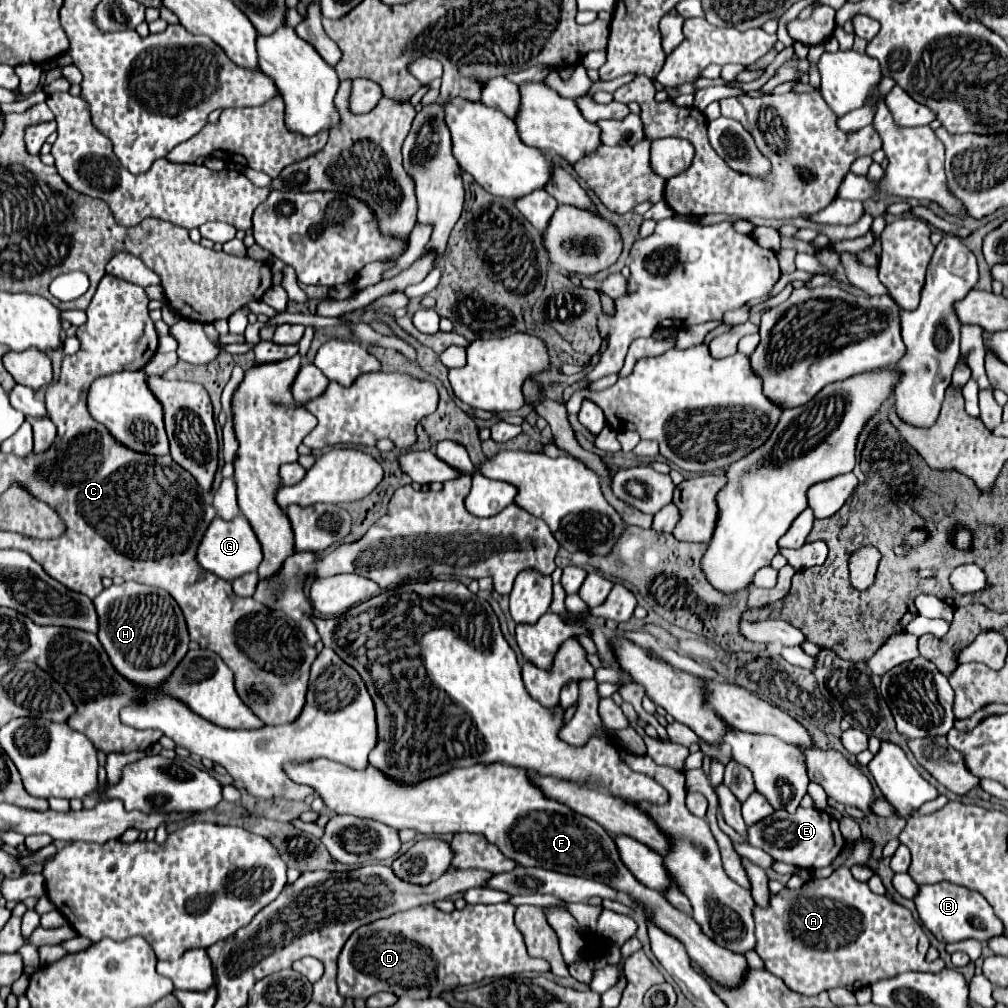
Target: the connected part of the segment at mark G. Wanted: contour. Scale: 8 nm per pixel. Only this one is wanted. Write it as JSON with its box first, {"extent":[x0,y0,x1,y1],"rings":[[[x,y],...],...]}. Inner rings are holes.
{"extent":[198,516,262,582],"rings":[[[216,516],[198,546],[198,562],[208,572],[214,572],[222,580],[230,582],[248,572],[256,572],[262,562],[262,548],[250,522],[244,516],[238,516],[234,520],[222,520],[220,516]]]}

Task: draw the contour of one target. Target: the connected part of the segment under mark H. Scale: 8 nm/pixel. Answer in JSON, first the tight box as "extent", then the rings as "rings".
{"extent":[94,582,188,686],"rings":[[[124,582],[104,588],[94,600],[100,616],[98,638],[112,658],[114,668],[128,680],[144,686],[156,686],[176,668],[188,652],[188,630],[180,606],[160,588]]]}

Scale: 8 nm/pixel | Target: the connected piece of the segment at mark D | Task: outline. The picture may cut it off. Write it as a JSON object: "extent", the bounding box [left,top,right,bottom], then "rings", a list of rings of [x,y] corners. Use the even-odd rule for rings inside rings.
{"extent":[338,904,550,998],"rings":[[[434,904],[416,906],[408,912],[398,912],[388,918],[370,922],[354,930],[344,944],[344,950],[338,958],[338,990],[344,998],[368,998],[376,992],[388,990],[396,996],[410,998],[428,998],[438,996],[456,986],[478,984],[484,978],[492,976],[510,976],[516,972],[546,972],[550,970],[548,962],[532,958],[526,952],[524,936],[514,924],[514,906],[512,904],[466,904],[464,910],[454,910],[450,914],[438,910]]]}

